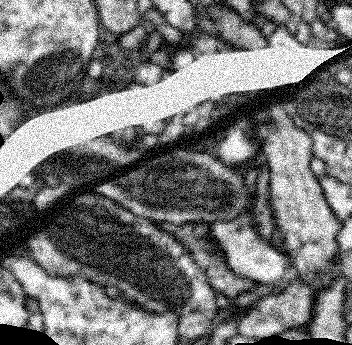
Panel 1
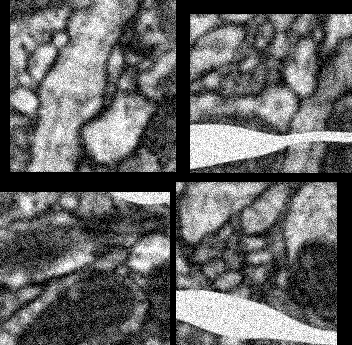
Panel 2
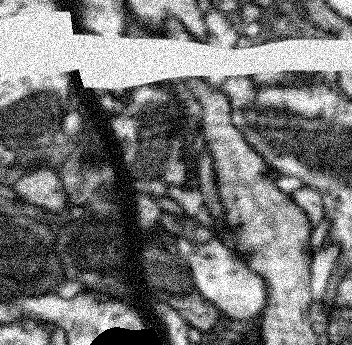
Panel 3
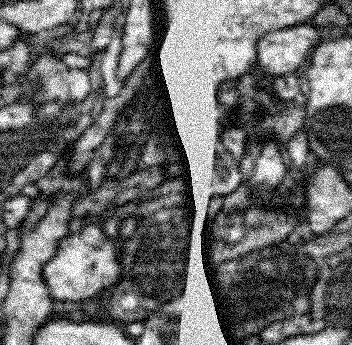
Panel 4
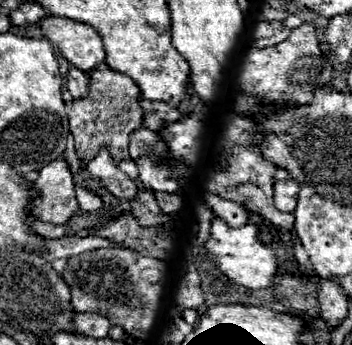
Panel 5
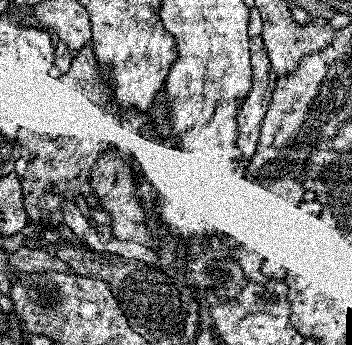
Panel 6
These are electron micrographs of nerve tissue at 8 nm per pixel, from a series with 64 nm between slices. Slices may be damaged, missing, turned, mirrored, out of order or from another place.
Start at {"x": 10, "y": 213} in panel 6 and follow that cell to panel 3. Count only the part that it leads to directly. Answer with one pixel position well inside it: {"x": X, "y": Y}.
{"x": 42, "y": 188}

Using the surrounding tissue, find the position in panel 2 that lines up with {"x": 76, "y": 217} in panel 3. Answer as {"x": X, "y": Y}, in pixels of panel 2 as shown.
{"x": 117, "y": 273}

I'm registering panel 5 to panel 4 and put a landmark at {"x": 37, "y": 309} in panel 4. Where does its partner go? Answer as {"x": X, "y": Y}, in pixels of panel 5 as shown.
{"x": 280, "y": 298}

